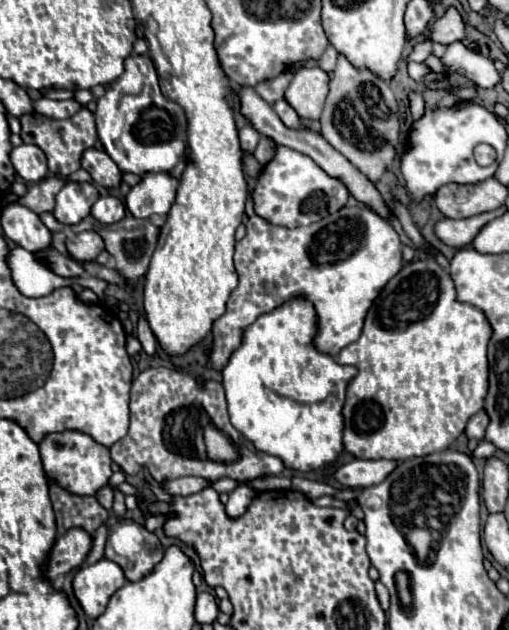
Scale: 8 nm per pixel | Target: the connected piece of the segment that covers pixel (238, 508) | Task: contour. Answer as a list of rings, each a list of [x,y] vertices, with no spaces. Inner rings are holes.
[[[244,484],[238,486],[238,488],[230,494],[230,498],[228,498],[228,502],[226,502],[226,514],[228,514],[232,520],[240,518],[240,516],[246,512],[246,508],[250,506],[252,498],[254,498],[254,492],[252,492],[250,488],[246,488]]]

